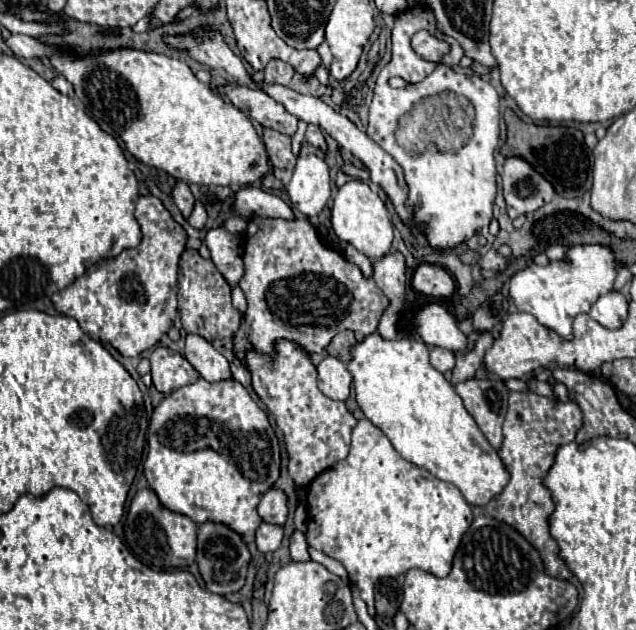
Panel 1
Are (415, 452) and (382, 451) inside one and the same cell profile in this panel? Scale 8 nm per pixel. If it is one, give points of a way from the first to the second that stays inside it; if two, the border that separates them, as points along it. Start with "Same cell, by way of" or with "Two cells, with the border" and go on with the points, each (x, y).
Two cells, with the border (366, 418), (384, 432), (384, 435), (392, 442), (394, 449), (404, 459), (422, 469), (428, 470), (434, 477), (438, 477), (438, 479), (443, 481)

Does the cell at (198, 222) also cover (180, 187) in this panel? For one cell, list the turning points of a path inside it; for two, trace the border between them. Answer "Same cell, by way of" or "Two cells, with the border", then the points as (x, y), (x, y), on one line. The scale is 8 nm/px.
Two cells, with the border (188, 220), (188, 217), (191, 215), (192, 209), (195, 207), (195, 201)

